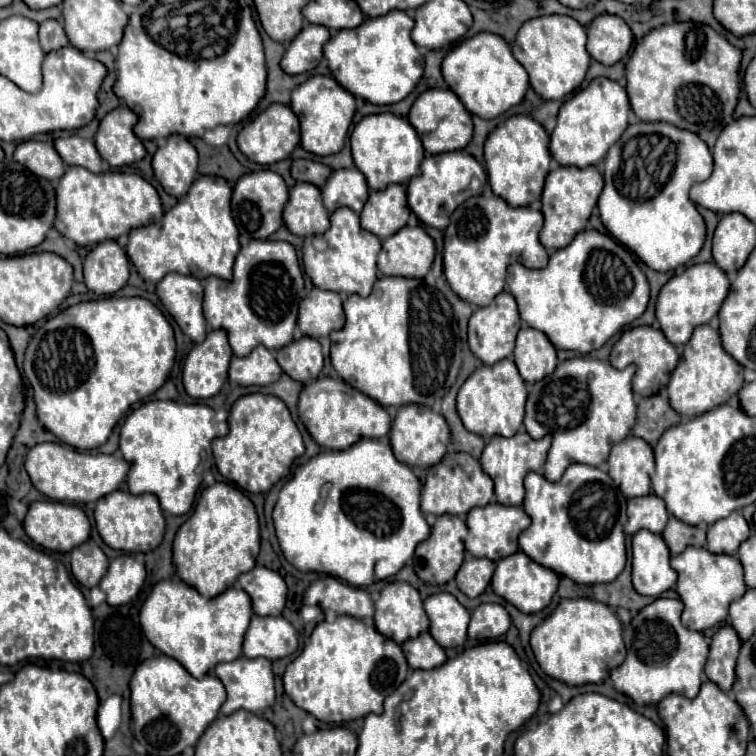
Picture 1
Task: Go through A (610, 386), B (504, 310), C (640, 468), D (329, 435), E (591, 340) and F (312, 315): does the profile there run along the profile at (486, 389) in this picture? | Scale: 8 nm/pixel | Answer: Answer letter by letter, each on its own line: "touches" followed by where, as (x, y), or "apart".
A: touches (524, 406)
B: touches (495, 362)
C: apart
D: apart
E: apart
F: apart

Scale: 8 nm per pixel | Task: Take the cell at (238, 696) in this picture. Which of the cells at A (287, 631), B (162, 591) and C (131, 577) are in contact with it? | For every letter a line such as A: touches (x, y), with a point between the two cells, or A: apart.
A: touches (257, 657)
B: touches (225, 661)
C: apart

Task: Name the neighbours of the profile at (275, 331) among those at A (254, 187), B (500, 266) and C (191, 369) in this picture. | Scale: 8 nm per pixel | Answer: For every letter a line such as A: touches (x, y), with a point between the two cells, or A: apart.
A: touches (255, 239)
B: apart
C: touches (226, 336)

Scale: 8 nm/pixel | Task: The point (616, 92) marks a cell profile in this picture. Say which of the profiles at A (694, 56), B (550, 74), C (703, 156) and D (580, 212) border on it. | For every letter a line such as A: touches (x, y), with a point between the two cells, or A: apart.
A: touches (628, 99)
B: touches (571, 94)
C: touches (619, 138)
D: touches (575, 166)

